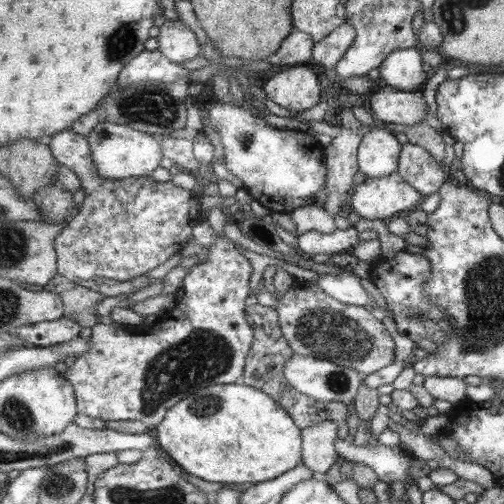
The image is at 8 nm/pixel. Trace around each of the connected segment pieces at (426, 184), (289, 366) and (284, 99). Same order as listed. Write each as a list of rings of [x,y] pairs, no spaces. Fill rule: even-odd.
[[[411,142],[403,144],[398,173],[424,196],[439,192],[452,176],[426,147]]]
[[[295,356],[287,361],[285,366],[286,379],[299,390],[299,393],[317,401],[341,402],[345,405],[354,403],[359,392],[359,387],[365,381],[366,375],[349,367],[339,366],[330,360],[321,360],[317,357]]]
[[[307,64],[271,71],[261,87],[271,101],[300,113],[317,106],[323,90],[319,76]]]

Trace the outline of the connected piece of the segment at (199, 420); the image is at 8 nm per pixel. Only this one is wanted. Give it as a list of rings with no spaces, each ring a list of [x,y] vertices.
[[[243,382],[209,385],[191,394],[168,411],[157,427],[162,454],[171,458],[187,474],[203,481],[223,484],[262,483],[279,478],[304,463],[302,430],[281,404],[265,392]]]

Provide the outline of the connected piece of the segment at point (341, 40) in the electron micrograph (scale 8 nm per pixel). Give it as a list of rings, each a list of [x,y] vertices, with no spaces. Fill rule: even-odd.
[[[353,23],[342,24],[328,38],[315,44],[313,61],[329,70],[336,69],[353,46],[355,38],[357,38],[357,29]]]

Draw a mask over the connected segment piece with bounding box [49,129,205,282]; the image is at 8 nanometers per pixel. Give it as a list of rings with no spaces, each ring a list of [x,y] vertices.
[[[67,129],[49,142],[55,158],[79,175],[84,196],[78,214],[55,238],[58,274],[70,281],[105,277],[125,282],[147,275],[184,249],[194,237],[194,228],[205,220],[200,198],[172,180],[159,182],[152,177],[107,180],[99,176],[90,140]]]

